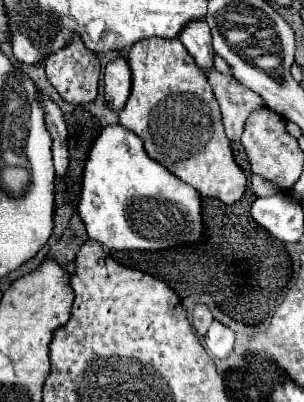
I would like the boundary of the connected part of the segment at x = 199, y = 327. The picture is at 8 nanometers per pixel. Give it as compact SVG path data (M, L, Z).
M197 305L195 311L193 311L193 327L195 327L195 331L199 335L205 335L211 321L213 321L213 315L209 313L209 309L205 305Z

